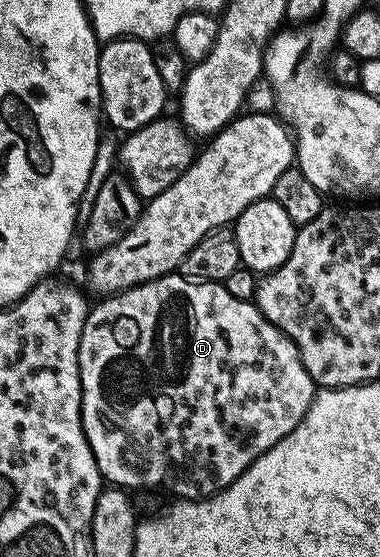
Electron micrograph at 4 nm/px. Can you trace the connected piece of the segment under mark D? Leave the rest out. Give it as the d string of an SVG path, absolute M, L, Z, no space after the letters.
M181 273L162 275L138 287L130 287L119 291L117 295L103 298L89 308L84 329L80 337L78 350L78 368L80 369L80 385L82 386L82 428L86 434L88 445L96 457L96 465L100 469L103 480L107 484L123 489L130 487L163 487L171 491L174 497L182 501L207 499L208 496L222 491L236 477L240 477L276 441L288 437L296 425L308 413L316 394L316 384L304 369L300 361L300 353L296 345L279 327L274 327L262 315L262 310L251 300L232 297L222 283L207 283L186 278Z

